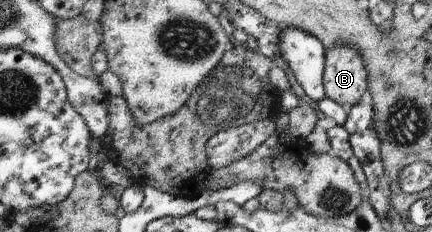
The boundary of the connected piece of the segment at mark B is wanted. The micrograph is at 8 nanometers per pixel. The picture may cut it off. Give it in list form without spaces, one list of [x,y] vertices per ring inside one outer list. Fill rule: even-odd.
[[[335,43],[325,50],[322,79],[326,97],[350,108],[368,87],[364,58],[357,47],[347,43]]]

